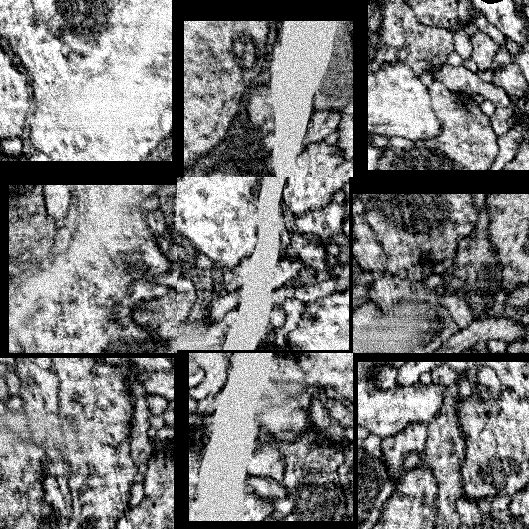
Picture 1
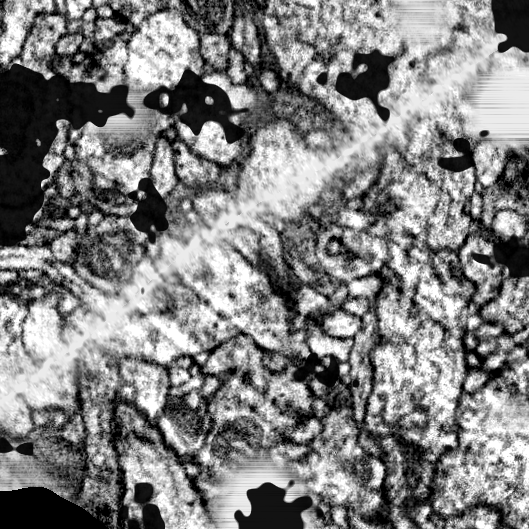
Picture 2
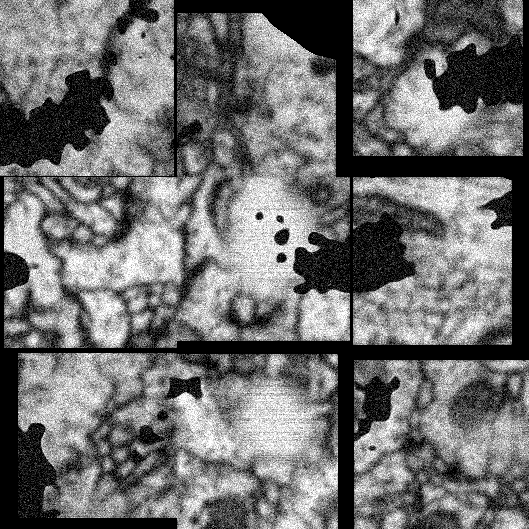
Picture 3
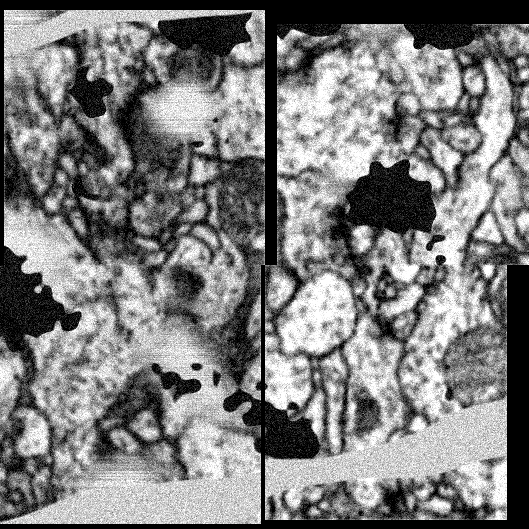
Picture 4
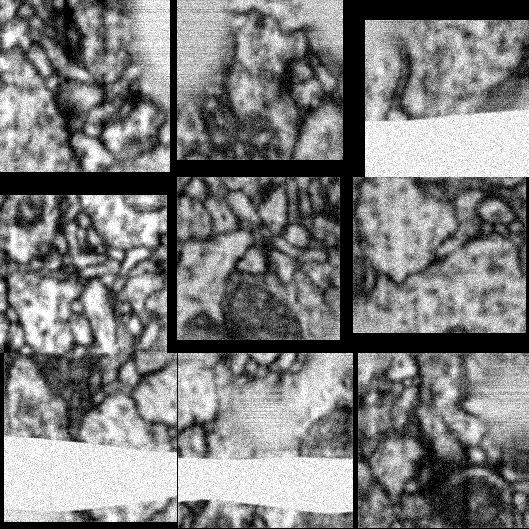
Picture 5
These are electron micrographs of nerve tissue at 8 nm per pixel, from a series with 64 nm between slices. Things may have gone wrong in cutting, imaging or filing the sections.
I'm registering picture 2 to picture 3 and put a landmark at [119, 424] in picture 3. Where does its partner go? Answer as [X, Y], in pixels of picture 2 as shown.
[480, 323]

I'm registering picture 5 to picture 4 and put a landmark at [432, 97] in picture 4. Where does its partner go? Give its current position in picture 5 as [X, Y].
[39, 336]

